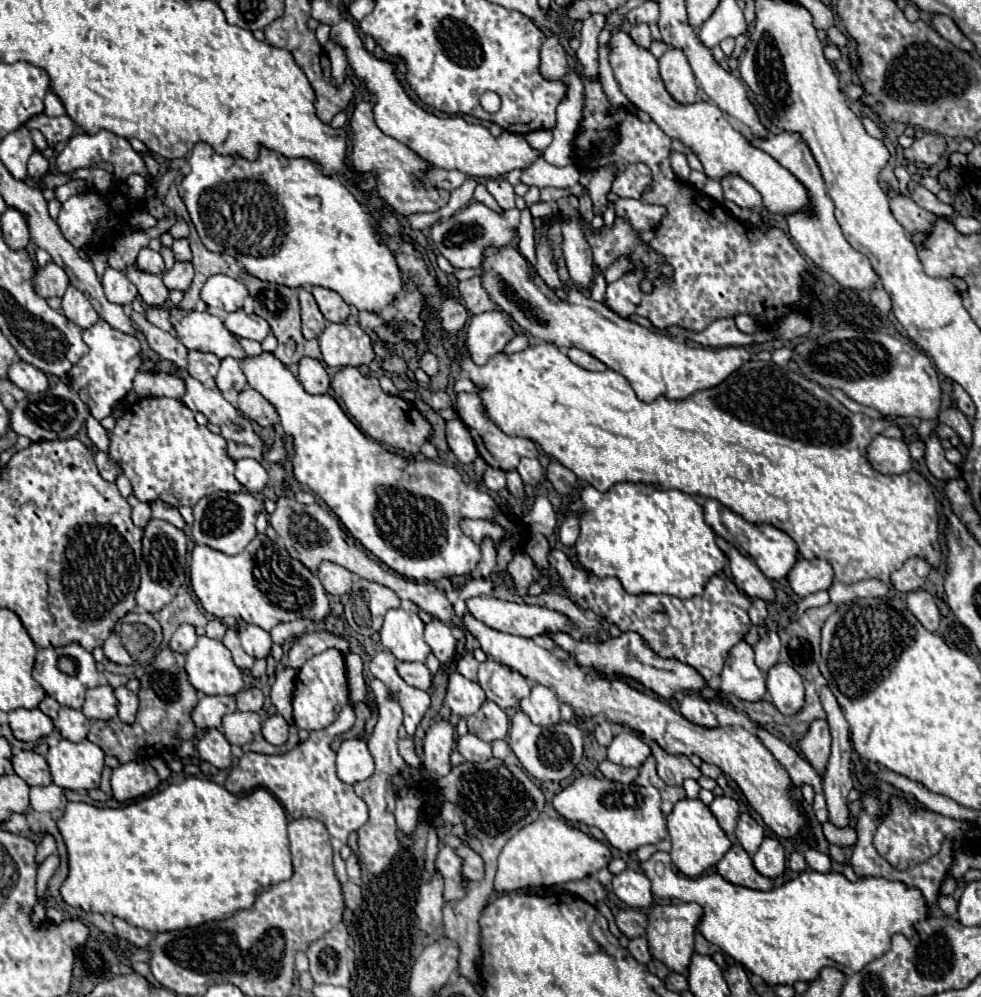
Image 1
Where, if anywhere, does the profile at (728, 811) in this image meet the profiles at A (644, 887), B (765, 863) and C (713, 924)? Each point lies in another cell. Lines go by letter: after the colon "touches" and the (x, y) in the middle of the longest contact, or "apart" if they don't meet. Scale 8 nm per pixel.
A: apart
B: apart
C: apart

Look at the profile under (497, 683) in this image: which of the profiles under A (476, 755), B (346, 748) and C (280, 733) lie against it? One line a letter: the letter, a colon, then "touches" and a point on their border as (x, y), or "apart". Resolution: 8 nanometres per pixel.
A: apart
B: apart
C: apart

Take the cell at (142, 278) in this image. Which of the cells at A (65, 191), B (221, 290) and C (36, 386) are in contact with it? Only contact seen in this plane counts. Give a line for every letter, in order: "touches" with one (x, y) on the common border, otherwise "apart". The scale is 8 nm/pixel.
A: apart
B: apart
C: apart

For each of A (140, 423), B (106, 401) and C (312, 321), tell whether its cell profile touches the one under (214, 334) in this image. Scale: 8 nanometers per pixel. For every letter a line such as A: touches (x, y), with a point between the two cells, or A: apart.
A: apart
B: apart
C: apart

